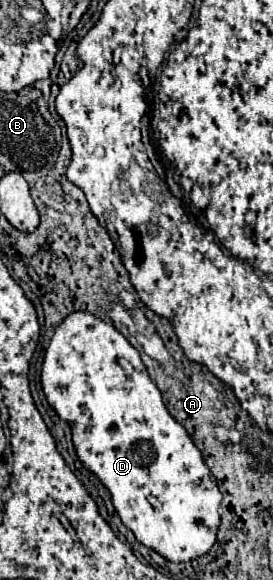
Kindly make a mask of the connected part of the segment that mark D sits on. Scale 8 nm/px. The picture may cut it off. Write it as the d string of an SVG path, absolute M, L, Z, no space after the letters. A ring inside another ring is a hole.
M72 312L56 328L50 346L46 348L40 380L48 404L72 426L72 442L78 458L110 490L112 504L122 518L122 524L134 532L136 540L170 562L188 562L208 554L220 526L218 508L222 494L186 428L166 410L162 394L148 376L136 348L112 324L90 312ZM120 358L134 366L132 374L122 370L118 364Z

